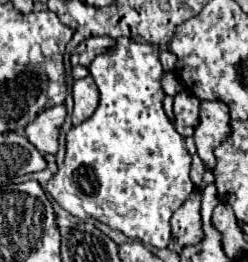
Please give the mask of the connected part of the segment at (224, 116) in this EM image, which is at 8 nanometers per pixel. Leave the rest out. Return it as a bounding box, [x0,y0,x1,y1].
[195,100,229,168]

